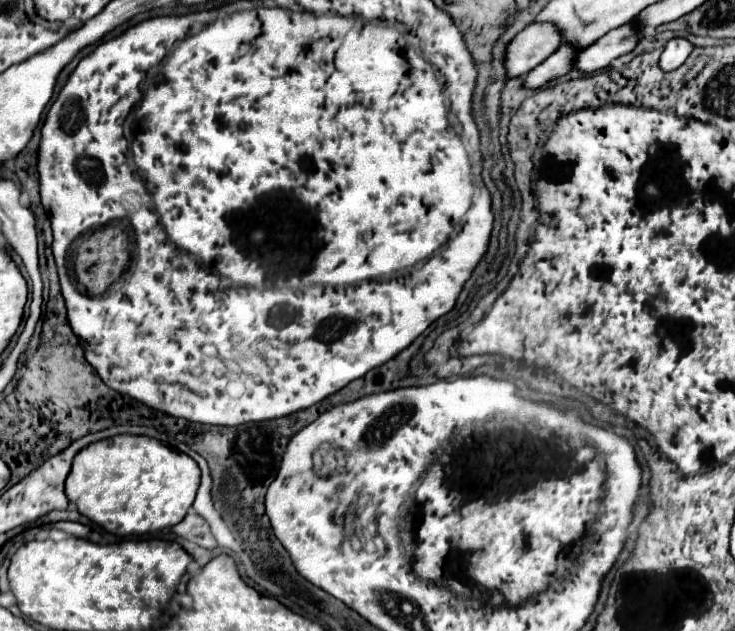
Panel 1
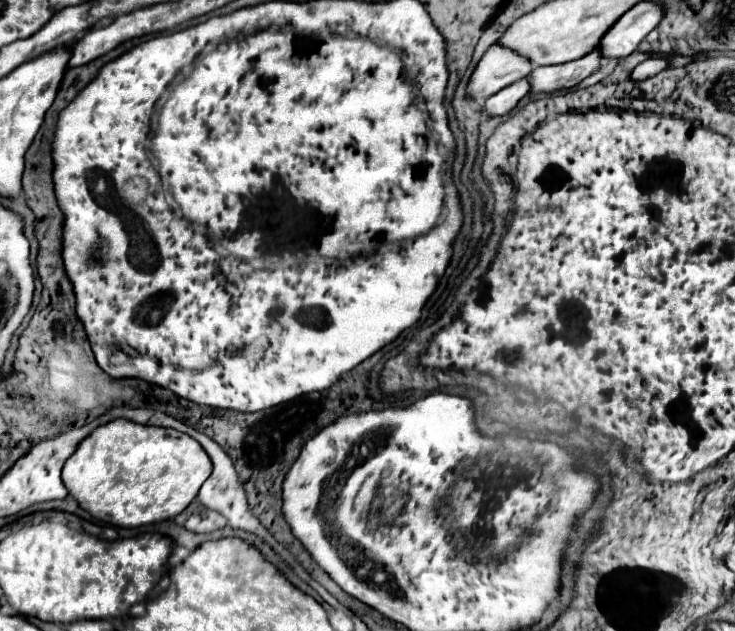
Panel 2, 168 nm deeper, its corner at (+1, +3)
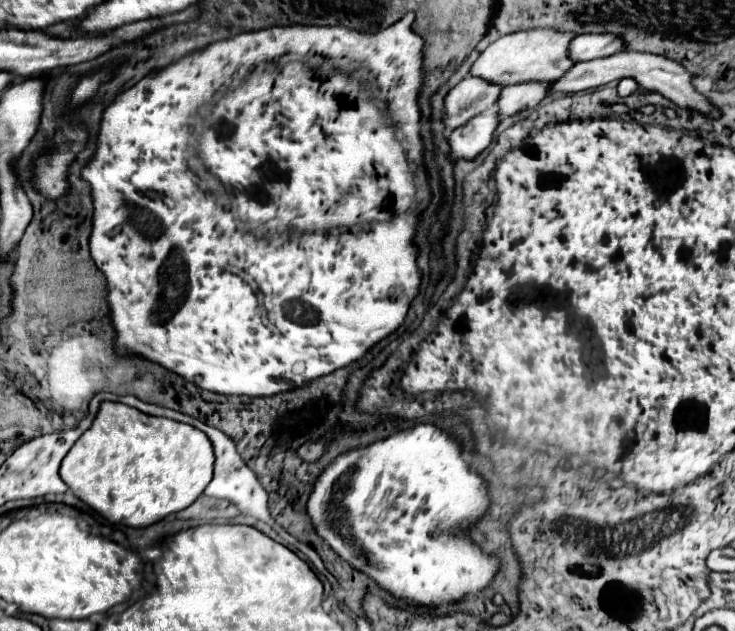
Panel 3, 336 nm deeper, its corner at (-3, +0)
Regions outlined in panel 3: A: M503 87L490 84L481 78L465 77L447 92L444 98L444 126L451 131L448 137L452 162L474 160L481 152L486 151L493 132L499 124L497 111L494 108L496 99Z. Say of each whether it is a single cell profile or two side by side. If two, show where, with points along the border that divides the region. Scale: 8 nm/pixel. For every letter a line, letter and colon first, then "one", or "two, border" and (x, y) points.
A: two, border (493, 108), (488, 108), (474, 115), (451, 131)

